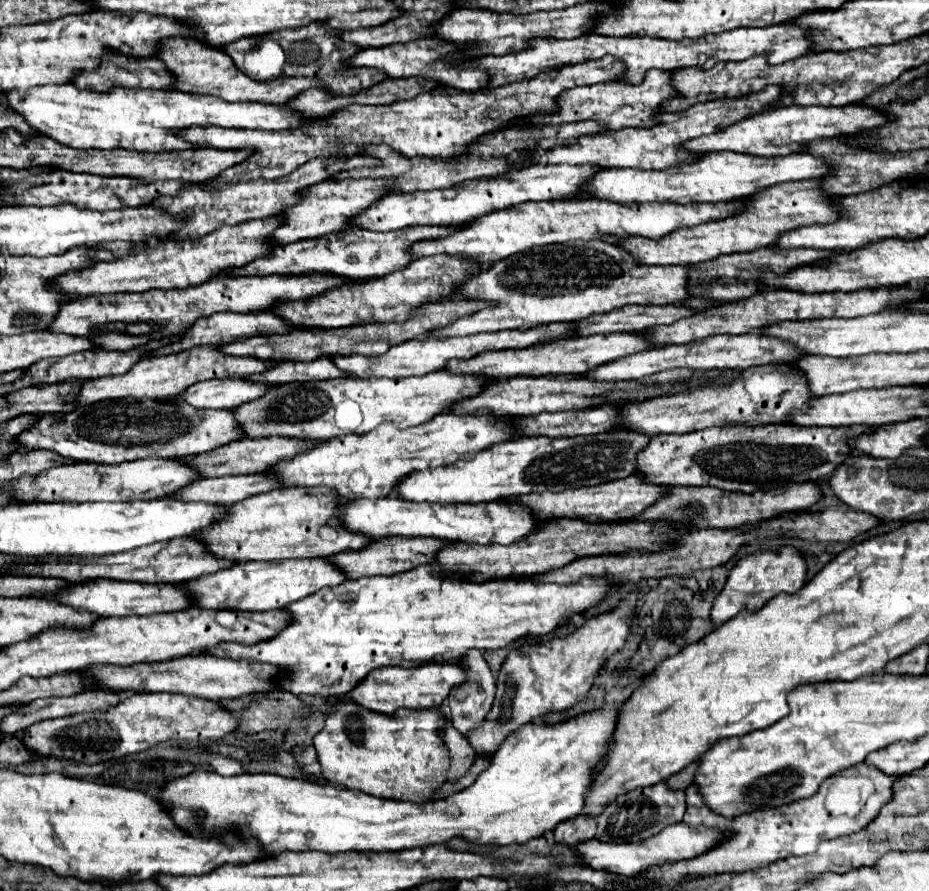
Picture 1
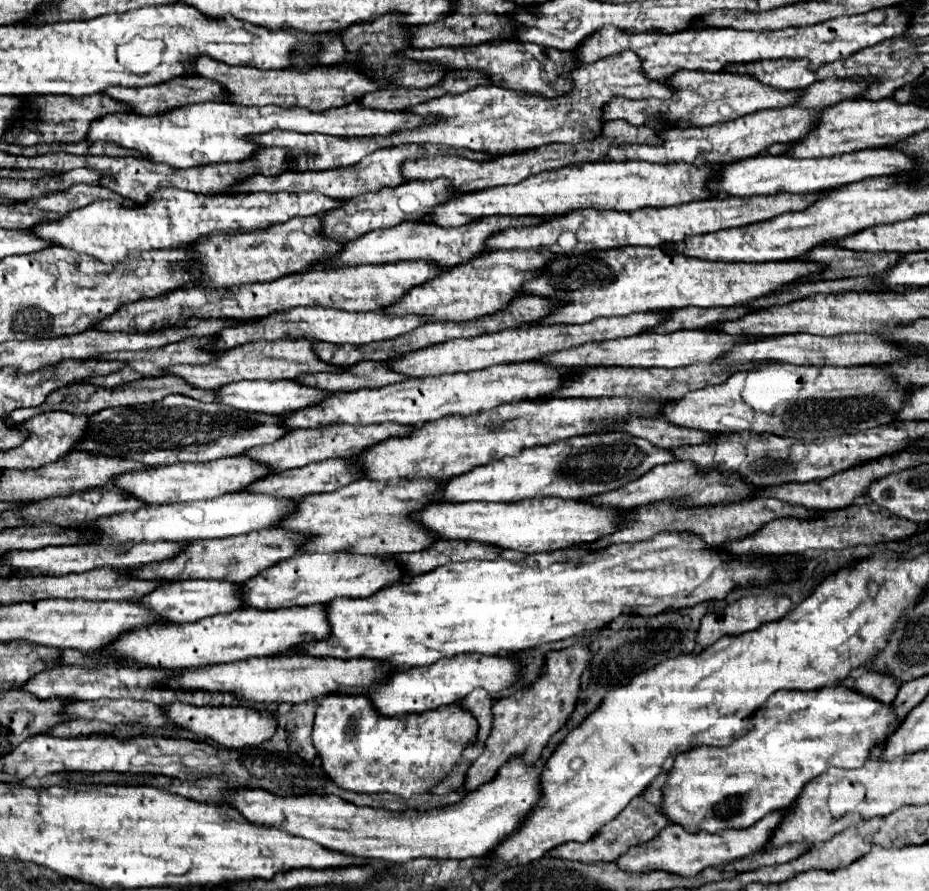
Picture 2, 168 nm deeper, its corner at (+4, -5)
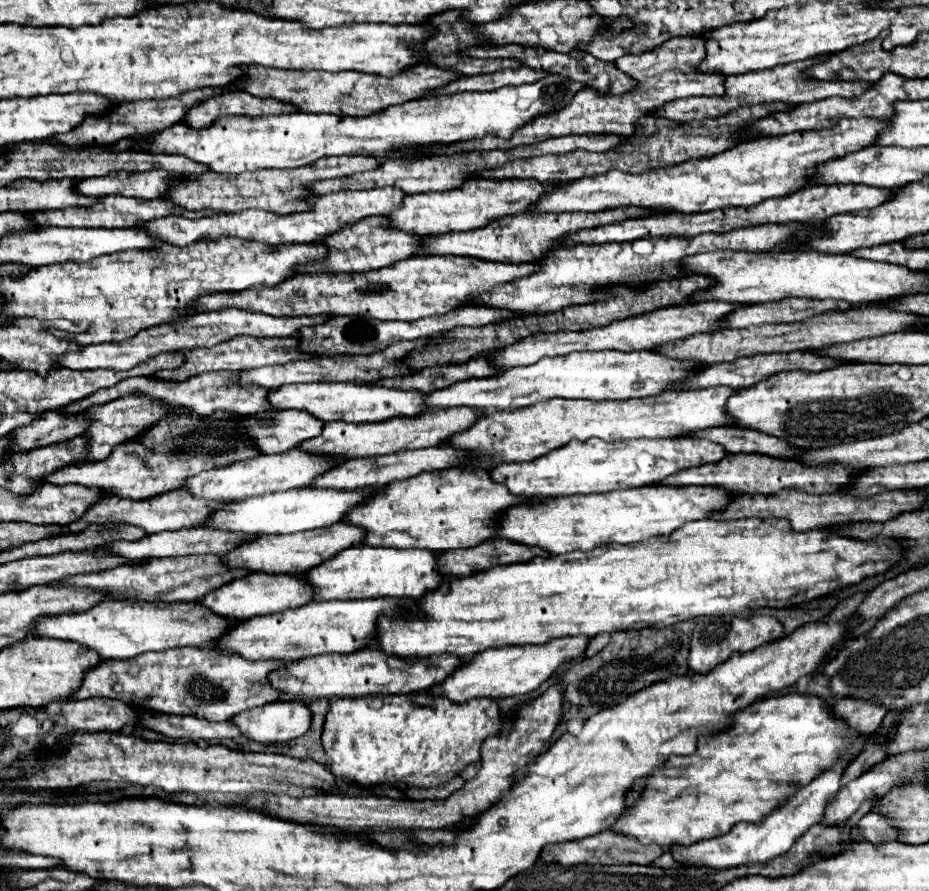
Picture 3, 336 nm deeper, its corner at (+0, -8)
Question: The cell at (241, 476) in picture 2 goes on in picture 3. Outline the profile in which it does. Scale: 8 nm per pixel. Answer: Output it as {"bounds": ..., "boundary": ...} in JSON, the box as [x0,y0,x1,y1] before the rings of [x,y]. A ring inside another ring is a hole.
{"bounds":[182,448,332,500],"boundary":[[[298,448],[282,452],[282,454],[260,454],[256,458],[240,460],[228,466],[204,470],[198,476],[192,476],[186,480],[182,490],[188,490],[188,494],[206,494],[200,498],[206,500],[244,500],[250,496],[258,494],[268,494],[268,492],[280,492],[280,490],[292,490],[292,488],[304,488],[312,484],[312,480],[324,472],[324,468],[332,468],[332,464],[324,464],[324,460],[308,460],[304,452]],[[214,494],[214,496],[212,496]]]}

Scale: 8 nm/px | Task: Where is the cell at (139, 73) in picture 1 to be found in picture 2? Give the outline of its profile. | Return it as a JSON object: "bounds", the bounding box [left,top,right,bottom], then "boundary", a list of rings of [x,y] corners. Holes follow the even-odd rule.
{"bounds":[106,77,228,115],"boundary":[[[190,77],[190,79],[172,79],[168,83],[144,87],[144,89],[124,89],[124,87],[110,87],[106,93],[142,115],[156,115],[156,113],[166,113],[168,109],[180,109],[180,105],[192,105],[192,103],[204,103],[204,101],[228,101],[228,95],[224,87],[212,79],[204,77]]]}

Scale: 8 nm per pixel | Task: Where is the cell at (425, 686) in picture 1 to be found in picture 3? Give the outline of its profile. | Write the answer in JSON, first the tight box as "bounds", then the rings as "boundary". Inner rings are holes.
{"bounds":[428,636,590,702],"boundary":[[[576,636],[572,640],[550,640],[548,644],[540,644],[540,648],[490,648],[488,652],[480,652],[470,660],[462,662],[442,684],[434,684],[428,694],[430,696],[446,696],[452,702],[466,702],[470,698],[508,698],[516,694],[528,694],[536,690],[542,682],[546,682],[562,662],[568,662],[580,656],[590,640],[584,636]]]}

